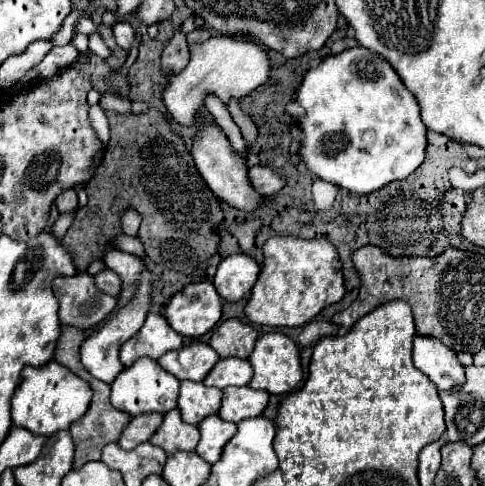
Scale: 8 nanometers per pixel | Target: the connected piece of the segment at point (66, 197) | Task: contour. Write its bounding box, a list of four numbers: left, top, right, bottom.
[56,189,78,213]

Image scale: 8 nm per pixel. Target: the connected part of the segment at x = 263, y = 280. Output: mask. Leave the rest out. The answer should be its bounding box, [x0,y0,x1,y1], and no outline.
[246,237,344,327]

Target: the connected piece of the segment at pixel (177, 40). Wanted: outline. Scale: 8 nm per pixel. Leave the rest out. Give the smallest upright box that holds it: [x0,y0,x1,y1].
[162,29,190,73]

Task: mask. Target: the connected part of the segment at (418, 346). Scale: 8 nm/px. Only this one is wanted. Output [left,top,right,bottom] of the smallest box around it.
[414,337,464,391]

